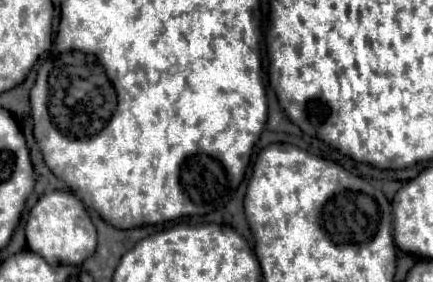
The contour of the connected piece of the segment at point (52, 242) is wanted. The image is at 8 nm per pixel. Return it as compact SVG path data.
M54 190L36 202L26 222L26 242L32 252L50 264L82 264L96 250L96 228L84 204L68 190Z

